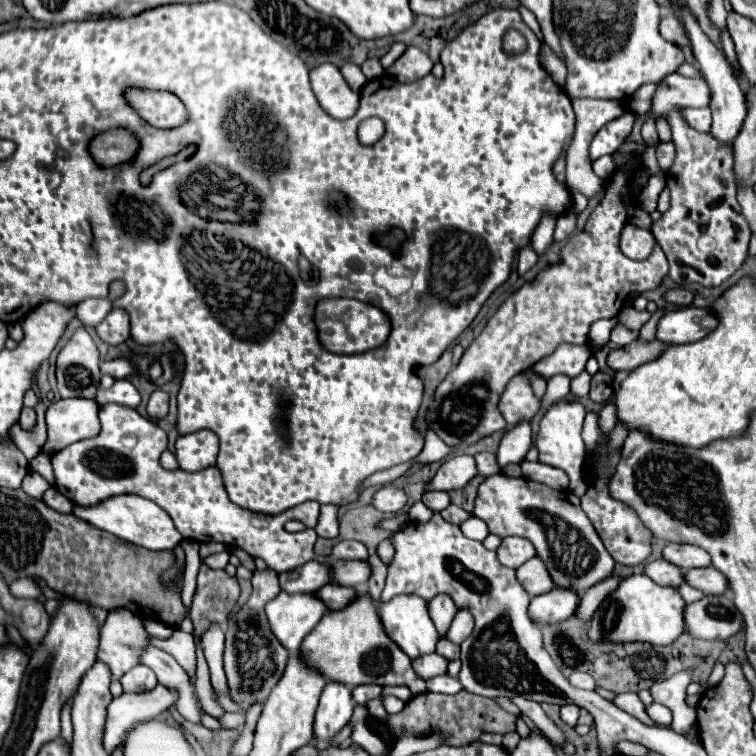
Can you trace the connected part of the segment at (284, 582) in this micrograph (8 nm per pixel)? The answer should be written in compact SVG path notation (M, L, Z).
M307 562L295 570L279 574L279 586L289 594L311 594L327 582L329 568L319 562Z

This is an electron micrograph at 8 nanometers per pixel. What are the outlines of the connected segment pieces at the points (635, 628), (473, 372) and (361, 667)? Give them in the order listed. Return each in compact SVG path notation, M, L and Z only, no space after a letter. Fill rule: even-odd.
M631 574L621 578L617 590L609 594L589 622L591 642L649 642L657 646L667 646L675 642L683 632L683 598L675 588L657 586L645 574Z
M617 172L609 180L607 190L605 190L605 198L589 216L585 231L571 237L567 246L563 248L561 262L541 270L533 282L523 284L515 294L511 294L499 306L499 310L491 316L491 320L483 328L483 332L465 350L459 364L437 386L437 390L433 394L433 402L425 414L425 422L427 422L427 428L431 428L445 444L449 444L449 446L475 444L479 438L489 436L495 430L503 430L507 426L507 422L503 420L503 416L497 410L497 400L499 400L503 388L507 386L507 382L515 374L533 366L541 358L553 354L553 350L563 342L587 344L587 332L595 320L617 316L617 312L623 308L623 304L627 304L627 298L631 292L655 290L661 284L661 280L667 276L669 264L667 264L667 258L659 246L649 256L649 260L643 260L643 262L625 258L619 248L621 230L628 222L625 202L623 202L623 196L627 194L627 180L629 180L629 176L623 172Z
M367 592L359 594L343 610L327 610L325 616L319 620L319 624L305 636L301 650L305 652L305 658L309 660L309 664L313 664L313 668L317 668L329 680L351 684L351 686L359 686L359 684L407 686L413 696L427 692L425 680L413 672L409 656L405 656L405 652L401 652L401 648L397 648L397 644L393 644L393 640L389 640L389 636L385 634L385 628L377 616L377 604L373 602L373 598Z

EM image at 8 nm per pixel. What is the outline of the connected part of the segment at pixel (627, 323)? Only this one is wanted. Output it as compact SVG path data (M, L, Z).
M627 304L627 306L619 312L619 316L617 316L619 324L623 324L625 328L629 328L629 330L633 330L633 332L637 332L649 318L651 318L651 314L649 314L647 310L645 310L645 312L637 312L631 304Z

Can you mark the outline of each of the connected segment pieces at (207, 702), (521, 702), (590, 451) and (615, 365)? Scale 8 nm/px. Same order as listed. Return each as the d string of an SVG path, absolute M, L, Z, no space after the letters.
M197 646L197 682L195 682L195 688L197 688L203 710L213 718L223 718L225 710L217 702L217 694L215 694L211 682L209 682L209 668L207 668L207 662L205 662L199 646Z
M515 696L513 702L519 708L522 715L530 718L549 739L559 748L566 742L562 731L547 717L539 703L527 700L523 696Z
M587 412L585 422L583 422L582 438L585 442L585 452L587 452L587 458L585 458L587 492L580 498L581 508L593 522L599 538L603 540L607 552L615 558L615 562L627 564L627 566L643 564L651 554L653 534L649 532L649 528L645 528L645 524L641 524L641 520L637 520L637 514L633 512L633 508L629 508L627 504L621 504L619 500L613 500L613 496L609 496L609 480L615 472L617 460L621 460L621 450L609 446L611 432L607 434L601 430L597 412Z
M635 340L629 346L617 348L607 356L607 364L611 370L619 372L619 370L627 370L631 372L633 368L657 358L661 354L661 350L665 348L663 342L653 340L653 342L643 342L643 340Z

